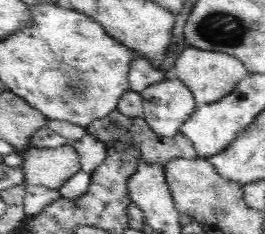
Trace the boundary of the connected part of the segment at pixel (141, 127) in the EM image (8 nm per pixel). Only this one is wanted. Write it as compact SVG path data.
M117 109L110 112L105 118L93 121L86 127L86 132L102 141L105 145L109 144L109 142L128 142L128 144L134 144L134 146L141 151L141 161L144 161L147 164L166 165L170 160L175 160L179 157L188 159L198 157L194 144L183 133L180 132L172 137L161 136L148 125L145 117L125 116Z

